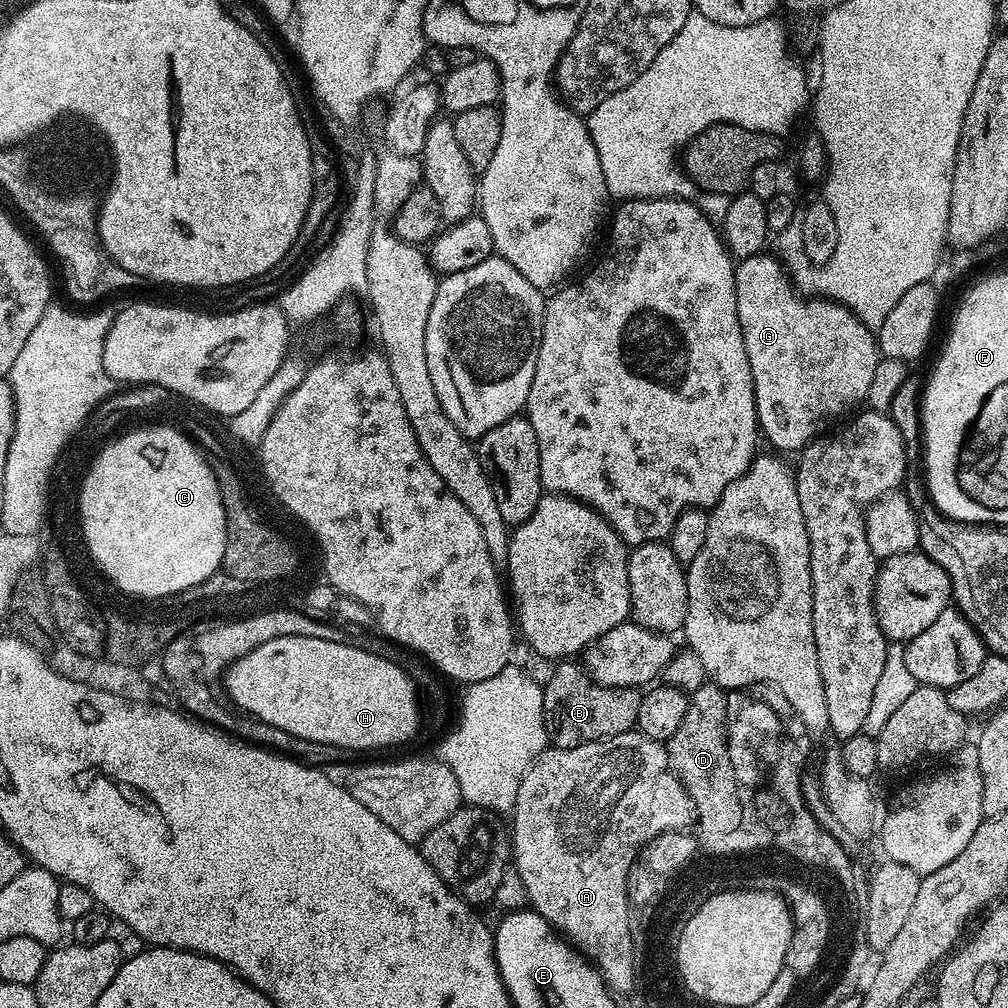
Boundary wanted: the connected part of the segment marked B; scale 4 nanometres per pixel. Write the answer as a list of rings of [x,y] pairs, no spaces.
[[[560,662],[543,681],[544,725],[553,748],[573,748],[609,740],[636,728],[641,693],[634,688],[611,688],[594,682],[576,662]]]

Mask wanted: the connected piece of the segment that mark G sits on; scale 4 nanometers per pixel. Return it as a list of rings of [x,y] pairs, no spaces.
[[[769,254],[751,256],[736,264],[736,277],[734,278],[734,290],[738,302],[738,322],[742,326],[742,342],[746,346],[746,358],[750,362],[750,374],[754,382],[754,398],[756,399],[756,420],[760,423],[760,431],[763,439],[768,439],[775,451],[799,453],[809,442],[815,440],[829,427],[835,416],[843,414],[847,408],[852,408],[856,403],[863,401],[870,390],[870,381],[874,379],[874,366],[882,358],[878,351],[878,340],[873,329],[867,328],[849,308],[836,303],[835,300],[823,298],[805,298],[798,291],[797,285],[790,279],[789,269],[783,268],[774,257]]]

